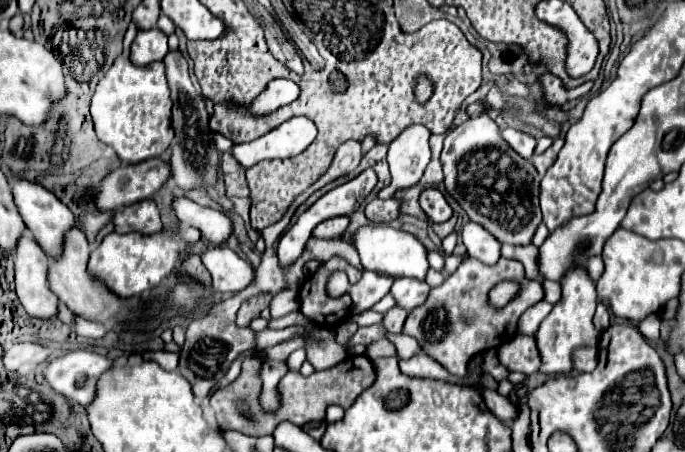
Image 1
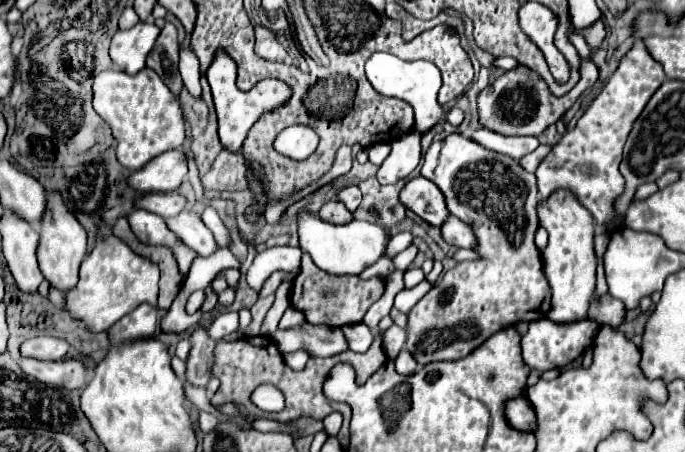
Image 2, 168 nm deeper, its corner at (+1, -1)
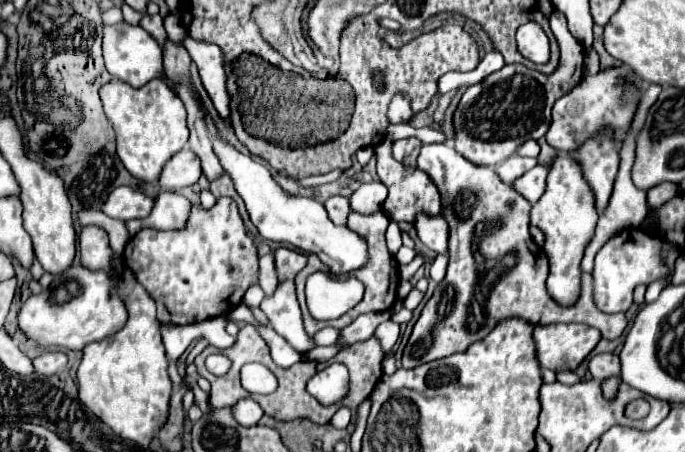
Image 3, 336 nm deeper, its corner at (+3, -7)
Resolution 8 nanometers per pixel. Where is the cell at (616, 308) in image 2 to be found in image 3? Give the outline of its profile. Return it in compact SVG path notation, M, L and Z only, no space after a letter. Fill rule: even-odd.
M447 142L423 144L417 166L431 176L443 198L441 216L449 224L449 264L445 280L437 284L413 326L411 338L403 350L403 368L415 368L463 352L469 344L485 338L499 320L509 316L519 316L531 324L581 322L597 328L607 340L623 334L627 326L623 312L603 314L595 310L589 272L581 276L581 294L573 306L561 306L549 296L545 286L549 262L545 252L529 236L531 204L519 198L509 184L499 182L493 168L471 166L471 162L465 162ZM507 254L515 254L515 262L497 262ZM477 258L485 258L485 266L479 266L481 260Z

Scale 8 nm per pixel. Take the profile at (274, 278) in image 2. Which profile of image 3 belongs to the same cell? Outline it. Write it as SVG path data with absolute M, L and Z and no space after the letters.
M277 248L275 250L275 266L279 280L283 278L295 278L299 270L303 270L307 264L307 254L299 250L289 250L289 248Z

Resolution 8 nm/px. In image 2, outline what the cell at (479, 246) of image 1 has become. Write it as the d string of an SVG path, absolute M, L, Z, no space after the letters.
M449 216L445 220L445 224L441 226L441 232L443 232L445 242L449 242L453 246L469 248L469 250L477 248L477 236L473 234L473 228L455 216Z

